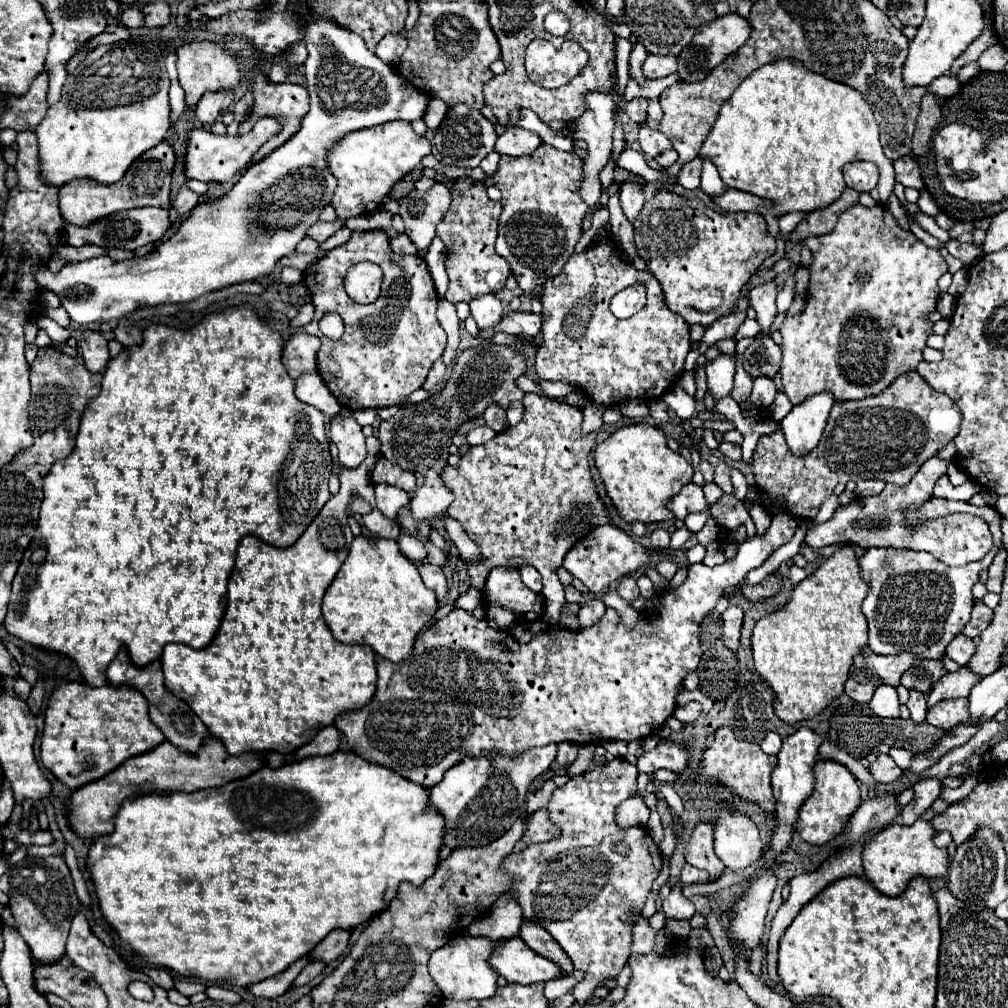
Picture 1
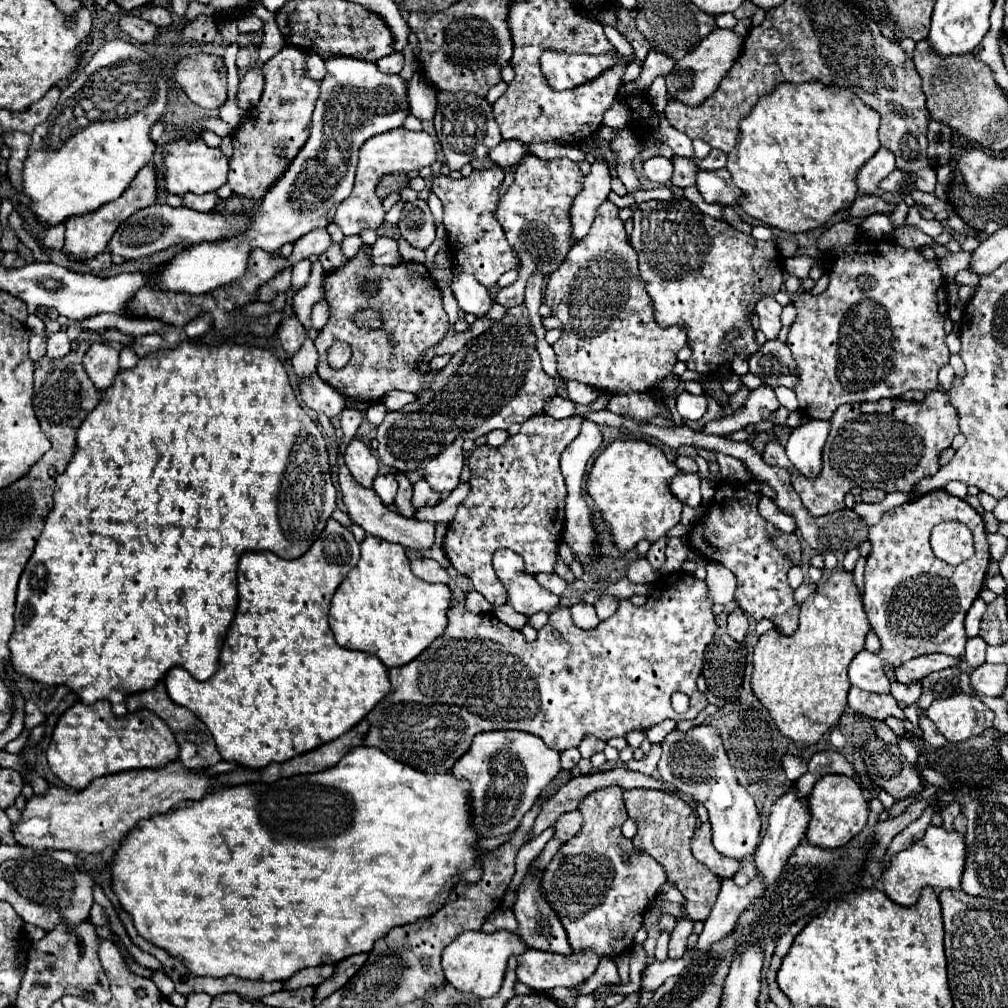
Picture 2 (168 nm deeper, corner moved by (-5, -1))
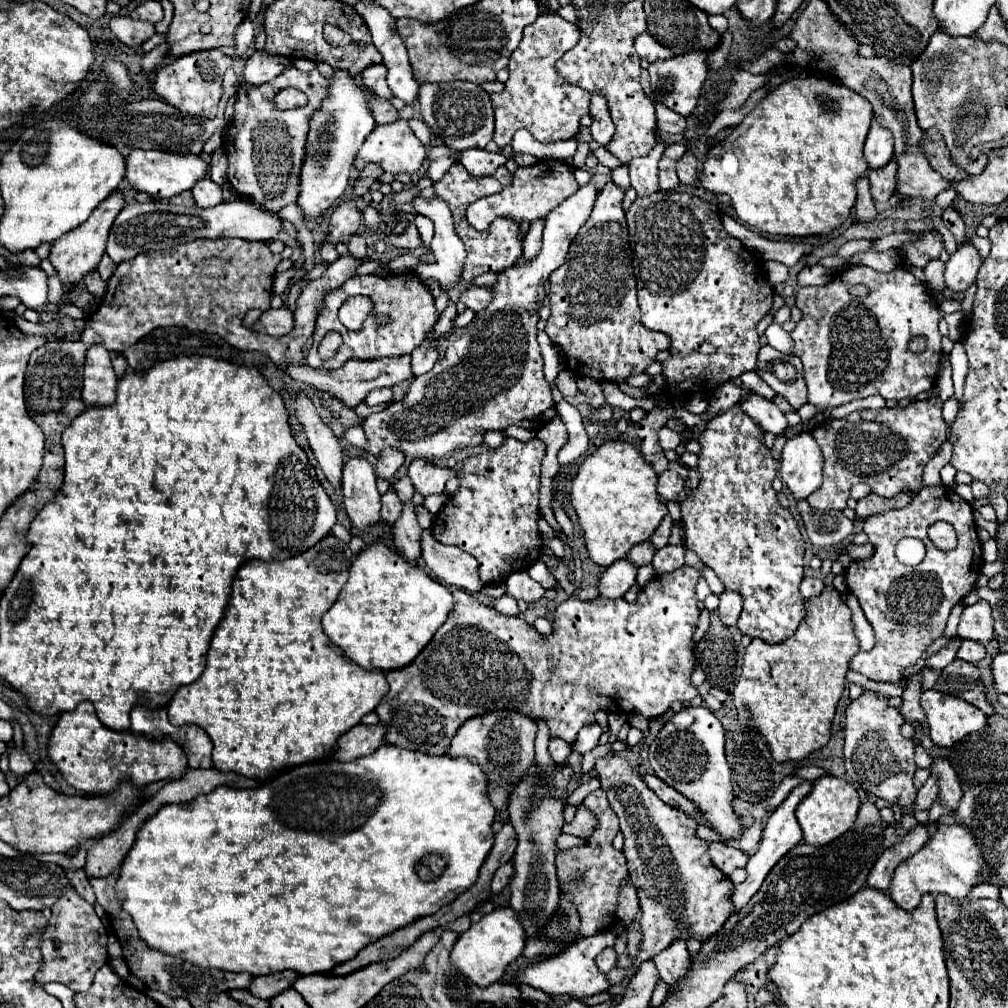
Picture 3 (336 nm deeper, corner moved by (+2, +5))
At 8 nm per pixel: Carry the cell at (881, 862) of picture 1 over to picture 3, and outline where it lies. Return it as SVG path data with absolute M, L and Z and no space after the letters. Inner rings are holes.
M936 825L936 831L926 841L926 845L896 867L888 895L894 899L896 905L900 905L906 911L916 909L924 893L932 893L932 895L946 893L954 899L964 899L966 893L978 883L978 871L982 869L984 869L984 861L980 857L980 847L966 827Z

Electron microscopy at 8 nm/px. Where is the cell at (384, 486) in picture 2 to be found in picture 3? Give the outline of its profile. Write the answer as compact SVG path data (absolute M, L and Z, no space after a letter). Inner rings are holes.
M388 447L380 453L378 457L378 463L376 463L376 475L380 479L392 479L396 475L396 471L400 469L400 465L404 463L404 455L400 449L394 449L394 447Z

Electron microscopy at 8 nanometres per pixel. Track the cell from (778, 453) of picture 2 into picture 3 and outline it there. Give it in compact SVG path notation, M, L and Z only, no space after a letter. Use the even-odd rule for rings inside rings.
M930 397L912 401L908 407L860 409L842 419L830 419L814 429L814 437L824 453L824 481L806 501L814 509L844 509L850 487L866 483L882 497L894 497L902 489L918 491L922 487L922 469L948 437L948 425L942 417L942 399Z

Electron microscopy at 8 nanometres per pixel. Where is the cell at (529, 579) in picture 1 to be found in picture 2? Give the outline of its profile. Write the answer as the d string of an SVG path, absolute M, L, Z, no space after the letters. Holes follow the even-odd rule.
M541 573L541 575L535 575L535 579L539 581L539 585L543 585L545 589L549 589L551 593L555 593L555 595L561 595L563 591L565 591L565 581L559 577L559 575L555 575L555 573Z

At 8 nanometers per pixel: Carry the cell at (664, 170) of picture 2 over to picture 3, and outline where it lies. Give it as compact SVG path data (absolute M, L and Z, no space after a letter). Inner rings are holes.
M656 145L650 155L646 157L636 157L634 161L628 163L630 169L630 183L638 191L638 197L650 195L658 191L658 161L662 155L664 145Z

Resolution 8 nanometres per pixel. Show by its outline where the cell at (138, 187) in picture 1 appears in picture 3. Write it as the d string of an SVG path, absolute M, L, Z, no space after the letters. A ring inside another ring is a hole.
M116 191L106 201L102 201L102 205L98 205L98 209L94 209L94 213L86 219L86 225L78 225L78 229L64 233L58 241L52 243L50 261L56 267L64 285L68 285L72 289L72 285L76 285L86 273L90 273L98 267L98 263L104 255L104 249L106 249L106 239L108 239L108 231L112 227L112 221L122 211L122 207L124 207L124 195Z

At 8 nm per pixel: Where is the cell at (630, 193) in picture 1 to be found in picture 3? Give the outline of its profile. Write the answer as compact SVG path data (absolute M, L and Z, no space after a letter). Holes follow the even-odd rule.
M594 93L592 95L590 113L594 115L594 123L590 125L592 137L594 137L594 141L598 141L600 145L606 147L612 141L612 137L614 137L614 123L610 119L606 97L602 97L602 93Z

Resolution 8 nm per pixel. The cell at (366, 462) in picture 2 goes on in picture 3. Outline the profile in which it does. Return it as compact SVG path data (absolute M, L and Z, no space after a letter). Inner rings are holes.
M356 455L344 465L342 477L344 509L356 527L370 527L380 517L380 493L376 489L374 467L368 459Z

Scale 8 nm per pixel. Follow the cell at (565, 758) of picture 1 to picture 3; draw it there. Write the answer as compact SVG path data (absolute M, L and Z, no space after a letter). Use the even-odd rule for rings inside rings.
M550 739L550 747L548 747L548 751L550 751L552 759L554 759L558 765L562 765L562 763L570 757L570 753L572 753L570 745L568 745L566 741L562 741L562 739Z

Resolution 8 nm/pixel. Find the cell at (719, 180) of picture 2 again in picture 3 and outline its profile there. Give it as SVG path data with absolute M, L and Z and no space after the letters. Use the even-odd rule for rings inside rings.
M684 153L682 159L678 161L678 177L680 177L680 183L684 185L694 185L698 181L700 177L698 159L692 153Z

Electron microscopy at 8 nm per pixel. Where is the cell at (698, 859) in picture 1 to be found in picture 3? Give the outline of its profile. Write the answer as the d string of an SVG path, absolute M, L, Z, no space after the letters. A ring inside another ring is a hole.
M710 843L708 853L710 853L712 863L726 875L730 875L738 867L744 867L748 861L748 855L744 851L726 843Z

